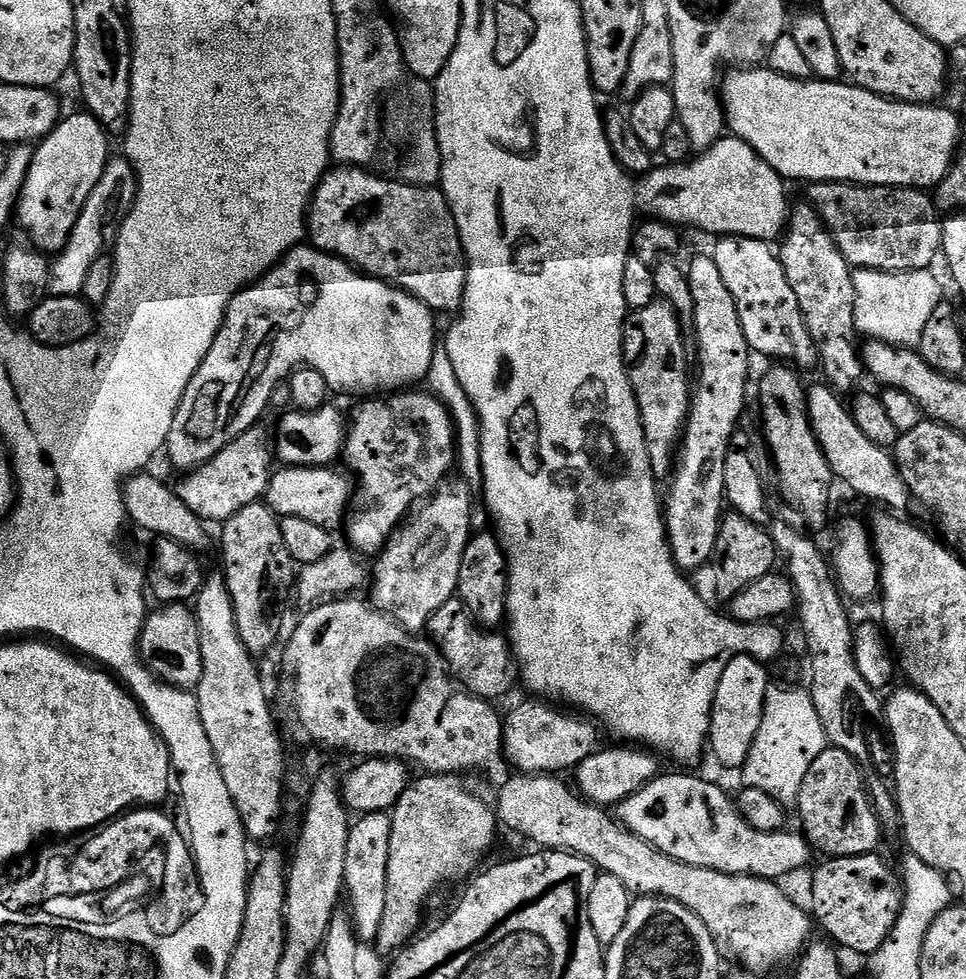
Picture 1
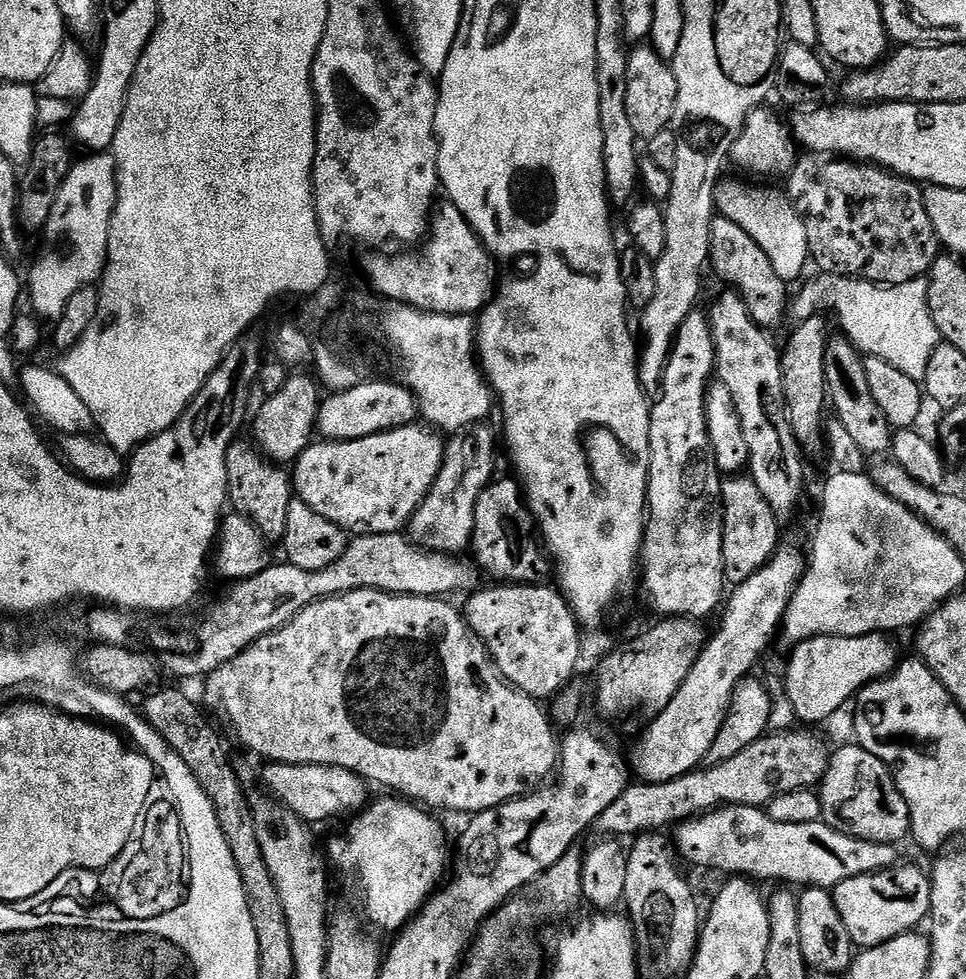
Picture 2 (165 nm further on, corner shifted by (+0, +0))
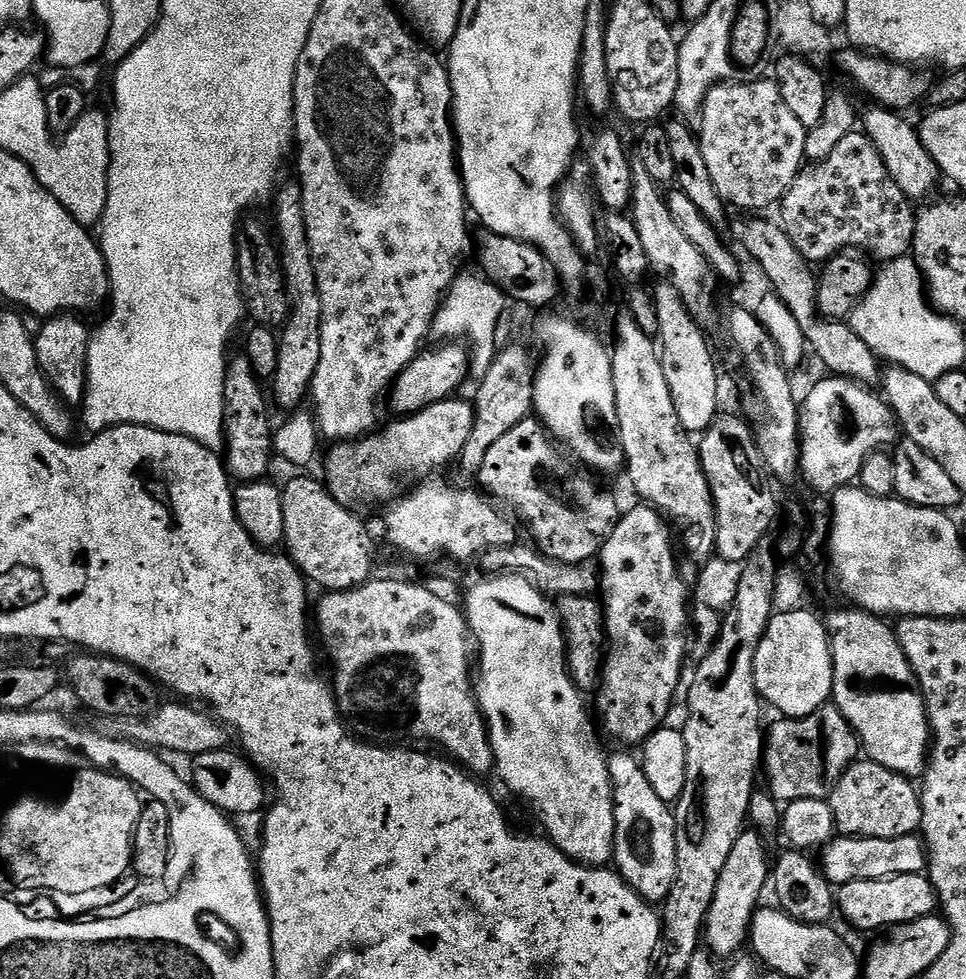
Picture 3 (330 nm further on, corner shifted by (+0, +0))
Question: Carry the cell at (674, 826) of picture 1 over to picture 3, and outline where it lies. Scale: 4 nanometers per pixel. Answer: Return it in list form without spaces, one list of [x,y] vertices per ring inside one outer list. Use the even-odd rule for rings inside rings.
[[[841,835],[822,849],[822,871],[832,886],[859,880],[885,880],[902,874],[921,874],[928,867],[928,850],[919,835],[902,838],[866,838]]]

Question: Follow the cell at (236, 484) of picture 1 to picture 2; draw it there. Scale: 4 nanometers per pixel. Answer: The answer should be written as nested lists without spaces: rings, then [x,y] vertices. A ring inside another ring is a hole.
[[[304,374],[289,375],[286,386],[282,386],[278,394],[263,401],[265,404],[257,410],[256,421],[252,424],[251,435],[260,451],[281,466],[295,462],[307,450],[308,445],[313,443],[314,433],[317,431],[316,419],[320,413],[322,389],[311,375],[300,375]]]

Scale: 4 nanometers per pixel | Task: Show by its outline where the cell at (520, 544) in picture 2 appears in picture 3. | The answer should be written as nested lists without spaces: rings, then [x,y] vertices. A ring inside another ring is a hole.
[[[527,418],[518,422],[512,430],[502,435],[494,446],[490,446],[490,450],[486,451],[486,456],[481,462],[478,481],[481,484],[479,487],[493,501],[499,502],[501,505],[509,504],[509,506],[504,506],[515,513],[523,527],[524,524],[528,527],[528,532],[532,535],[533,540],[531,543],[540,555],[563,564],[587,565],[599,557],[604,538],[619,520],[622,508],[619,508],[615,496],[610,491],[603,490],[594,479],[578,474],[574,470],[573,462],[575,463],[557,443],[550,441],[550,437],[539,419]],[[552,493],[562,496],[578,508],[568,508],[566,501],[559,500],[558,497],[552,496]]]

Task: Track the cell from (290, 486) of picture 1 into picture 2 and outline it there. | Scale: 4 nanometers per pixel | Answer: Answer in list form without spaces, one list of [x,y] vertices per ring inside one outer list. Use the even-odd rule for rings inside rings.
[[[424,422],[357,440],[320,438],[294,462],[292,486],[314,514],[322,514],[346,534],[403,533],[439,474],[445,443],[445,437]]]

